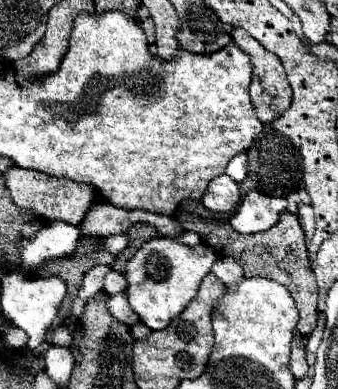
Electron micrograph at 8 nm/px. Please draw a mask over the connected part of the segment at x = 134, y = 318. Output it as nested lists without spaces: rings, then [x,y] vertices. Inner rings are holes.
[[[120,292],[120,294],[106,294],[106,306],[108,306],[108,312],[112,318],[116,318],[118,322],[126,324],[126,326],[134,326],[138,322],[138,314],[128,308],[128,300],[126,300],[126,294]]]

